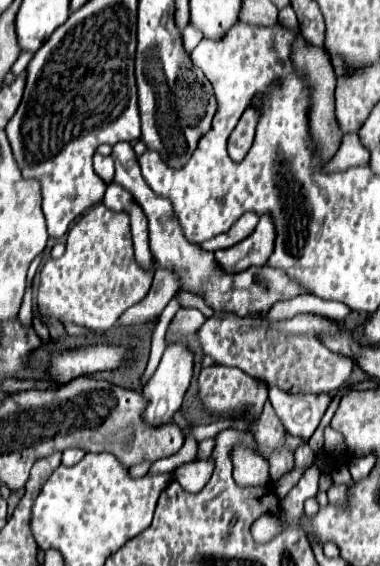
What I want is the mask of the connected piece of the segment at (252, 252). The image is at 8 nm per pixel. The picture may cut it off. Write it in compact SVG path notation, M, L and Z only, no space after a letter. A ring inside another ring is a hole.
M264 213L252 235L248 235L244 241L236 243L234 247L216 251L214 255L216 255L216 261L220 261L220 265L228 273L238 273L252 265L258 265L258 267L264 265L272 255L274 239L276 239L276 227L274 227L272 215Z

